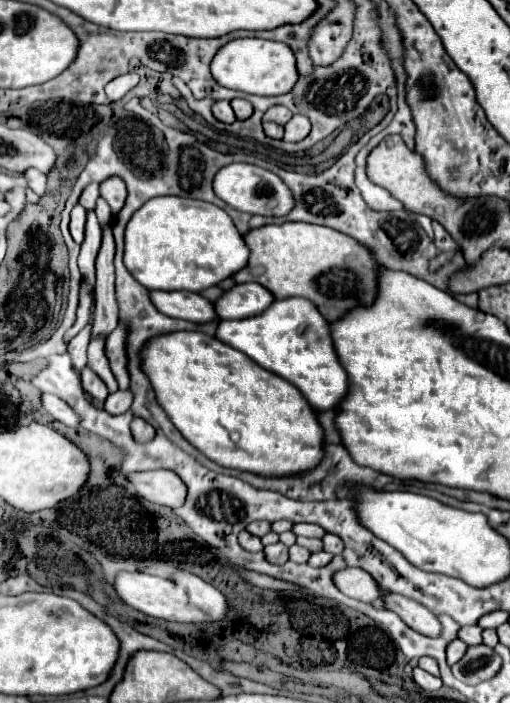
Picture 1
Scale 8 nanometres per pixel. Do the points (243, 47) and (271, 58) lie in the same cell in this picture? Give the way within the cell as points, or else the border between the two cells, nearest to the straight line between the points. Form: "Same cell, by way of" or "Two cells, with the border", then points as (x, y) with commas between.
Same cell, by way of (257, 59)

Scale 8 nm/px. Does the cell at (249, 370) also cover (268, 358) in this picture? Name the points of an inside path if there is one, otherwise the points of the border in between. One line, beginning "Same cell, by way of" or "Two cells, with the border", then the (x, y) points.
Two cells, with the border (215, 336), (224, 344), (228, 344), (228, 346), (249, 356), (262, 368), (278, 374), (284, 380), (294, 384), (302, 392), (304, 398), (306, 398)

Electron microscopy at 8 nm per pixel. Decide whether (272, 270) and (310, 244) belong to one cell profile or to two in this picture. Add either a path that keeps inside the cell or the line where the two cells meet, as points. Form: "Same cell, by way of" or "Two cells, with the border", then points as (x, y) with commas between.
Same cell, by way of (295, 262)

